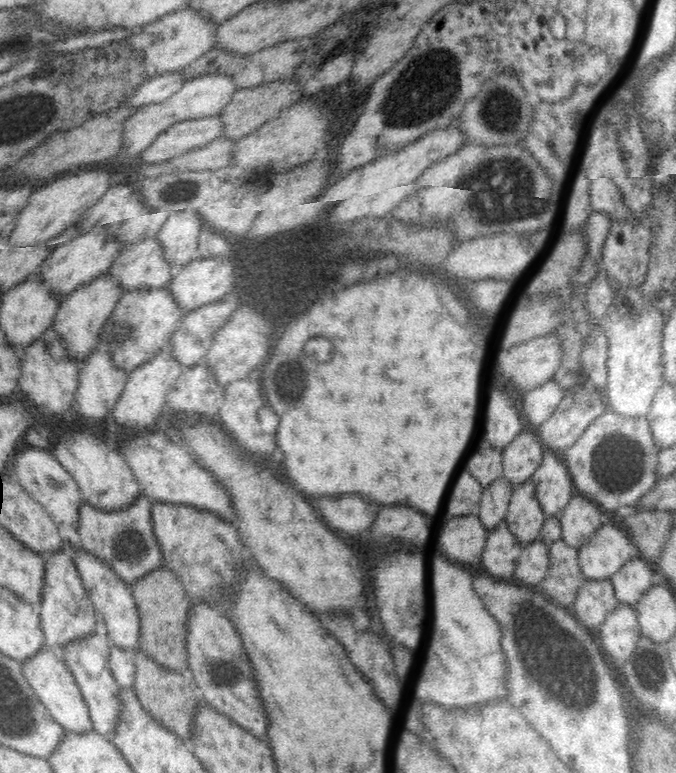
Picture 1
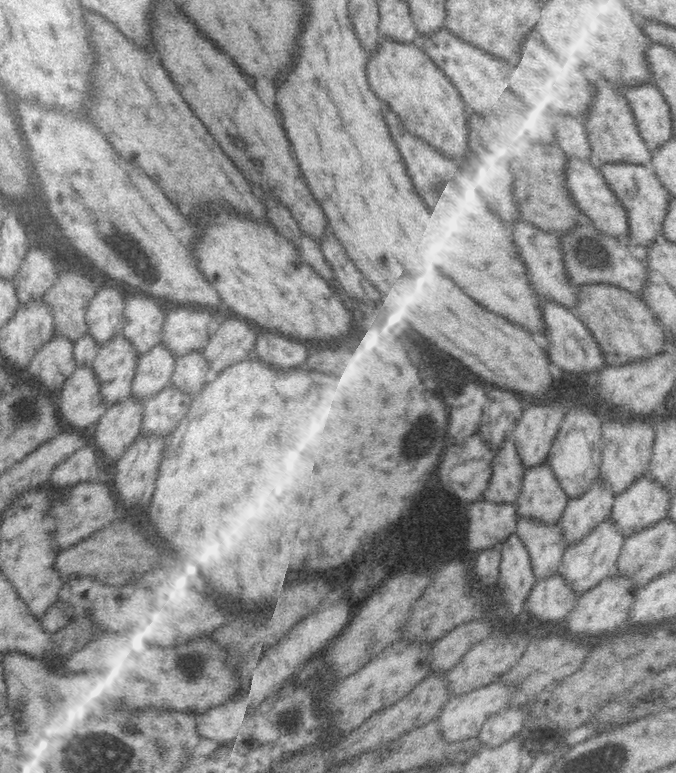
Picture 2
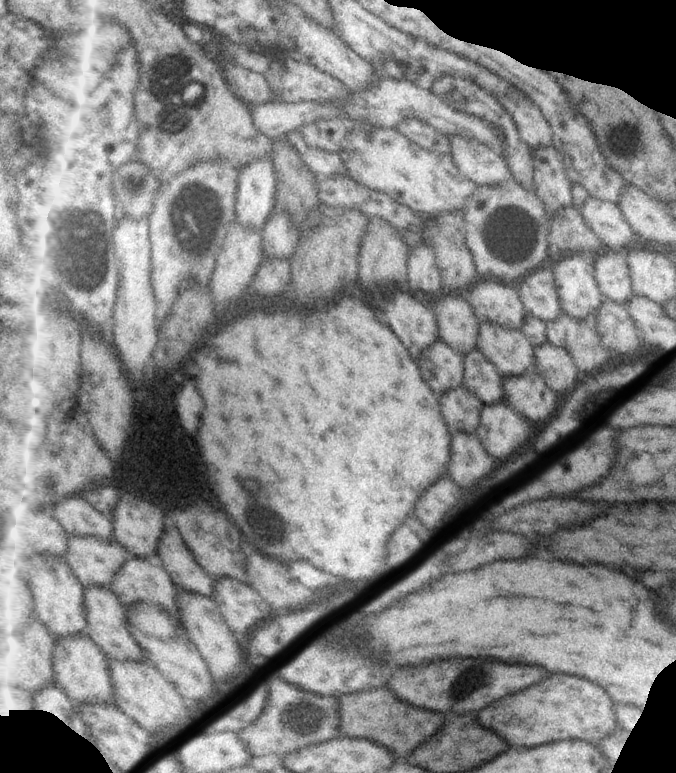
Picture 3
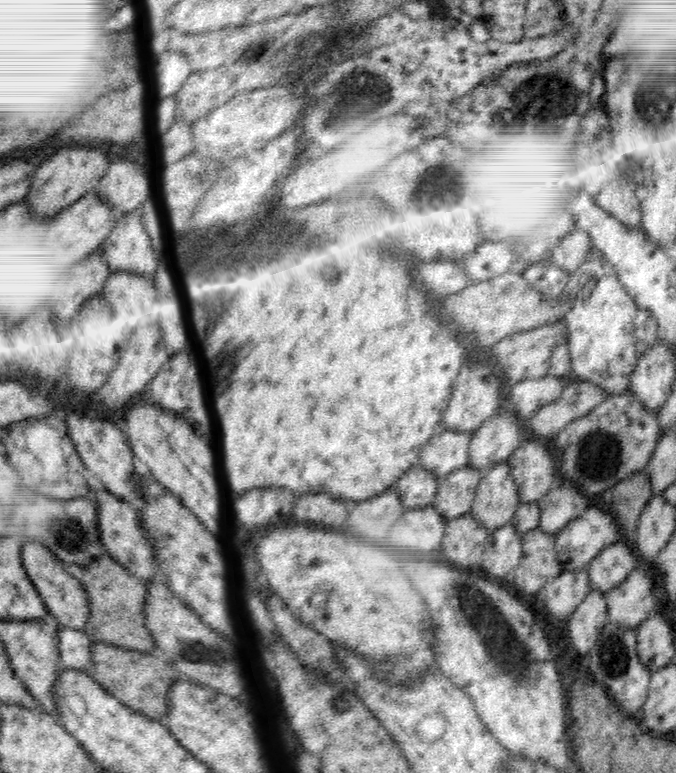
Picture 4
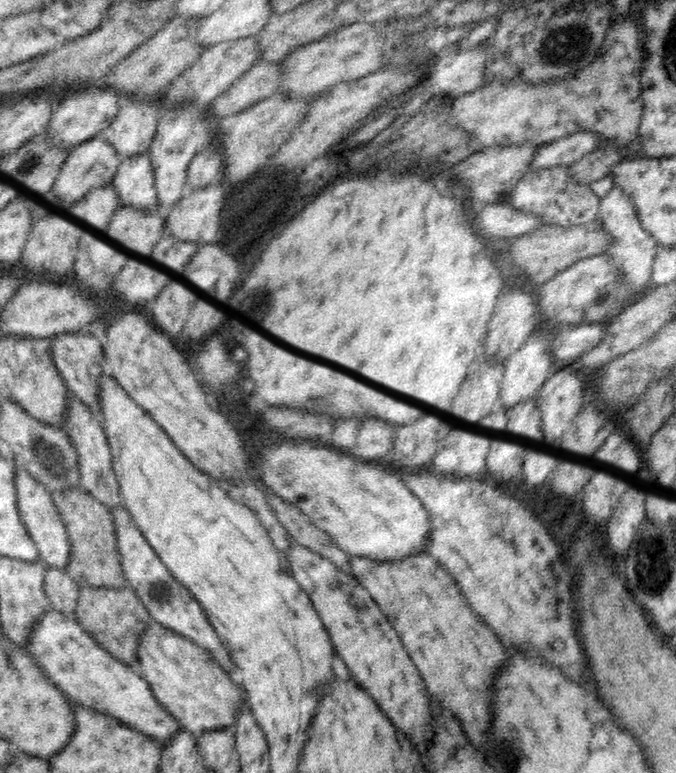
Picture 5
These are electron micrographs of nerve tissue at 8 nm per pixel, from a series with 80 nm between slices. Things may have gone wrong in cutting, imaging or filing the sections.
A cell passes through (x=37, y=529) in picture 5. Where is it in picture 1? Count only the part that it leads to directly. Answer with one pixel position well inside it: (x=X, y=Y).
(x=124, y=625)

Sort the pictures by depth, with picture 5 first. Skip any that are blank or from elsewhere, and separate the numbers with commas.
5, 2, 4, 3, 1

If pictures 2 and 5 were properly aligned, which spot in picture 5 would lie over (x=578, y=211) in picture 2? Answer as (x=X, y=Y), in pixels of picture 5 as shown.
(x=71, y=515)

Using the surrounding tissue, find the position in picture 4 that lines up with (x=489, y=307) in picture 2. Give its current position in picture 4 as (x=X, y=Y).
(x=171, y=494)

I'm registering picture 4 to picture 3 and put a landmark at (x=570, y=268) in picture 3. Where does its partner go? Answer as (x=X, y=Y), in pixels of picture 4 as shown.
(x=596, y=527)

